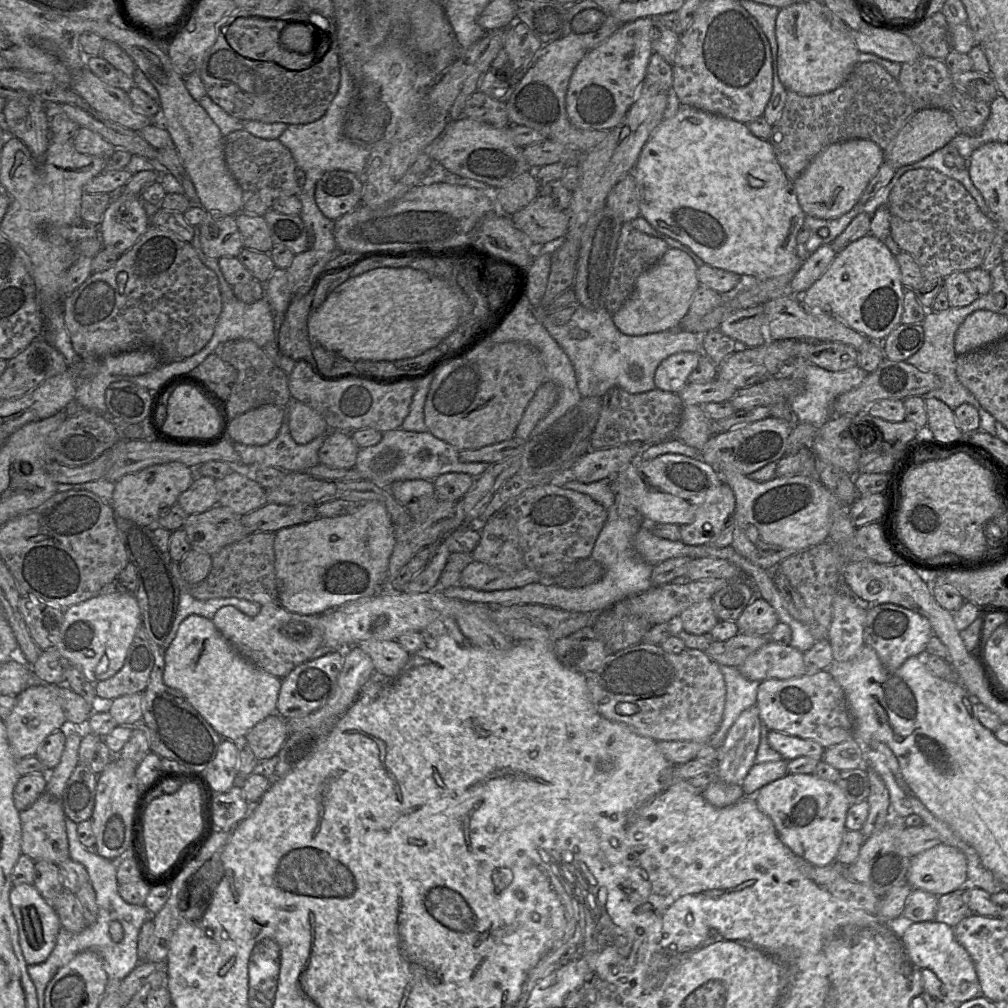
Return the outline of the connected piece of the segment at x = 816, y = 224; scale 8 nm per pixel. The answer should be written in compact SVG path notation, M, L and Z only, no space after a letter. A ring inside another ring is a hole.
M858 202L849 212L835 219L820 219L806 215L803 226L810 231L810 237L804 246L805 254L813 253L821 245L831 244L853 218L861 213L859 207L862 205L864 204Z

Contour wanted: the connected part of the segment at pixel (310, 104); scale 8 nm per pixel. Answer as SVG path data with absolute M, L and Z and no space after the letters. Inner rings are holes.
M236 8L219 29L217 39L207 51L199 74L207 95L229 115L239 120L254 120L264 123L308 124L320 119L335 97L340 84L341 61L336 41L332 48L310 67L295 71L282 67L273 61L257 61L243 57L227 42L226 34L232 23L242 17L259 16L259 8Z

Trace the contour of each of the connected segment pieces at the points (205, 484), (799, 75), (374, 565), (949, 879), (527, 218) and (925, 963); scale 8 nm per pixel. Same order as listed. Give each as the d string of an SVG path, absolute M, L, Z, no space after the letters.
M196 476L191 486L178 497L177 504L188 514L200 514L218 504L216 479Z
M796 3L780 9L775 26L778 45L778 76L787 91L804 96L827 93L841 86L858 61L859 50L851 38L832 26L822 15L822 8L817 3Z
M367 501L353 513L336 517L317 517L313 521L307 523L280 529L274 534L275 574L278 584L278 604L287 611L302 615L321 615L345 603L355 601L359 598L373 596L378 592L384 592L381 591L381 586L386 581L389 558L395 545L395 525L393 524L384 504L381 502Z
M941 843L911 858L908 884L942 896L968 885L967 859L956 847Z
M537 196L523 209L510 216L513 224L523 231L534 244L545 244L565 236L569 217L544 196Z
M935 920L912 923L904 932L902 945L919 968L929 969L937 975L946 996L954 1003L962 1004L983 996L974 962L967 950L957 941L951 926Z

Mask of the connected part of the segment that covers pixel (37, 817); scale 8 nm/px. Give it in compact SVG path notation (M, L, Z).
M45 791L28 809L19 814L22 826L22 854L34 862L43 860L56 865L70 858L65 826L66 815L59 799Z

